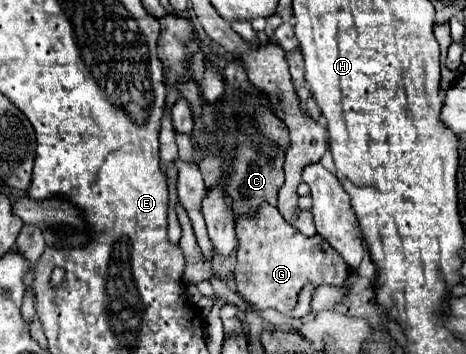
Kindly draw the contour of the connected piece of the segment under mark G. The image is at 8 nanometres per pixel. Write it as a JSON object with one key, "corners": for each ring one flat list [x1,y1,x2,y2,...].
{"corners":[[261,204,261,212,257,220,241,218,235,222,239,250,237,250,237,264,235,264,234,280,237,293,244,301,261,307,274,308,281,313,289,312,297,304,297,294,303,290,307,282,321,286,321,284,343,284,349,276,349,266,321,236,307,238,297,232,291,224,283,220,279,210,269,204]]}

